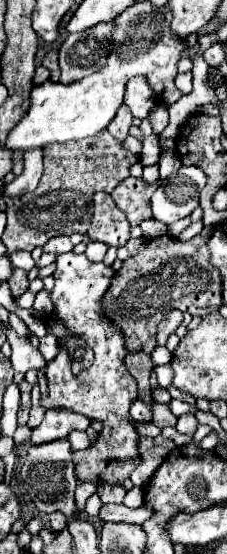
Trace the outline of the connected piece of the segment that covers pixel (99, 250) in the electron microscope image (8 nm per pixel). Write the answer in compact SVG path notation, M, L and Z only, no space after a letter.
M89 242L87 244L87 250L85 250L85 256L91 260L91 262L101 262L103 256L107 252L107 246L103 242Z

